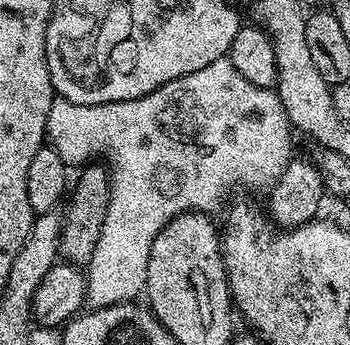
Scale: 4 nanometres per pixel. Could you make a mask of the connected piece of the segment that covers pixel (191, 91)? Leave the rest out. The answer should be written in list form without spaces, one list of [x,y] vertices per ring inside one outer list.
[[[228,60],[213,62],[197,70],[194,74],[188,74],[177,82],[169,82],[168,85],[161,86],[158,90],[153,90],[148,96],[137,98],[131,102],[113,102],[107,106],[77,106],[71,102],[55,101],[46,121],[46,138],[49,145],[70,168],[78,165],[78,167],[81,167],[83,164],[101,160],[108,167],[108,177],[110,179],[110,199],[108,200],[104,224],[100,232],[100,240],[96,240],[96,252],[92,252],[92,260],[84,270],[87,303],[94,308],[133,303],[133,298],[145,291],[146,273],[148,272],[148,260],[152,252],[152,244],[163,228],[170,225],[179,216],[182,216],[178,214],[184,213],[185,210],[194,209],[200,210],[199,212],[215,212],[214,210],[218,210],[222,206],[222,197],[225,194],[232,193],[237,186],[247,186],[250,190],[262,190],[264,188],[266,190],[272,187],[291,162],[290,134],[292,135],[292,127],[278,98],[269,89],[258,89],[246,82],[237,73],[231,61]]]

